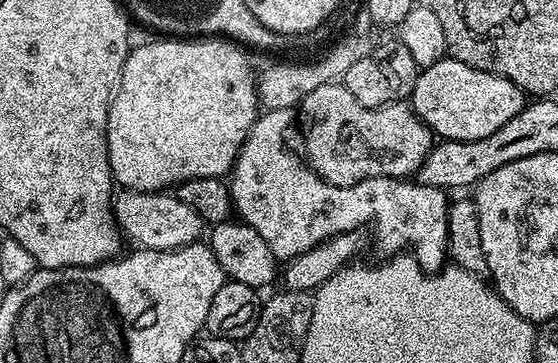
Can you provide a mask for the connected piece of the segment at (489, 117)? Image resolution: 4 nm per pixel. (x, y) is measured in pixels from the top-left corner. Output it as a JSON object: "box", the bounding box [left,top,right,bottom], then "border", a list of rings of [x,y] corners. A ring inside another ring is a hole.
{"box":[411,55,527,141],"border":[[[446,55],[439,63],[420,70],[413,88],[411,104],[415,115],[438,138],[446,141],[474,141],[495,135],[503,123],[515,119],[527,104],[526,94],[511,79],[500,77]]]}

